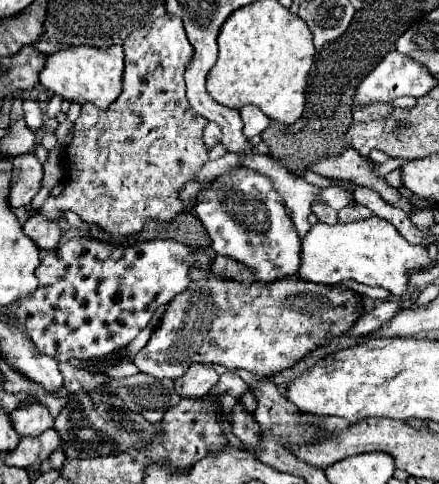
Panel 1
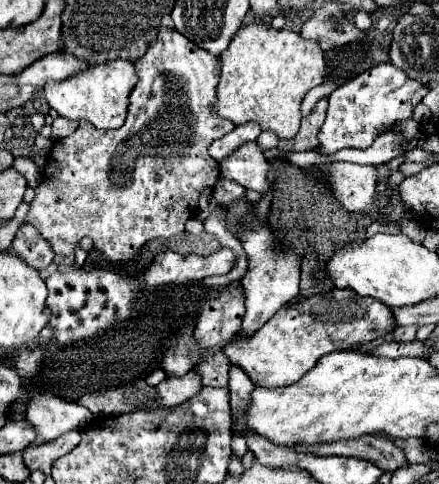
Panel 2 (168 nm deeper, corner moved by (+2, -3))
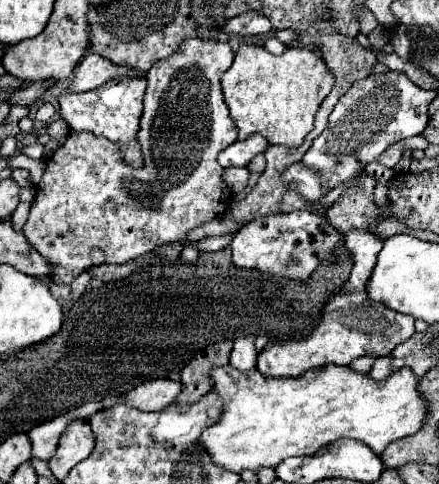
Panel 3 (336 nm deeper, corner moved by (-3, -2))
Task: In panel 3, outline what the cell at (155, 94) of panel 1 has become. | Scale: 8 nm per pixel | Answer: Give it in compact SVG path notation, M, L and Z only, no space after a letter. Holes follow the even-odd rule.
M186 39L182 49L178 49L170 59L156 63L146 73L148 89L144 97L142 127L138 131L138 141L142 143L142 153L146 157L142 169L126 167L126 163L118 159L118 147L108 139L90 135L88 131L70 133L68 141L48 159L42 181L36 187L36 199L24 225L26 239L32 247L52 265L82 273L92 267L90 253L94 249L104 251L104 263L122 265L152 251L156 245L182 241L188 231L224 215L230 207L232 193L222 181L224 169L218 165L216 157L222 149L232 145L238 135L220 89L220 77L226 73L230 63L232 49L228 43Z

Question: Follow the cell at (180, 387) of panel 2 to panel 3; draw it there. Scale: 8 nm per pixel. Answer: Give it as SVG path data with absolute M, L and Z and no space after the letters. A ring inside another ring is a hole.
M152 379L152 381L136 385L126 395L104 397L102 399L102 409L110 409L118 403L130 403L138 411L162 411L164 407L168 407L176 401L178 391L180 391L180 381Z

